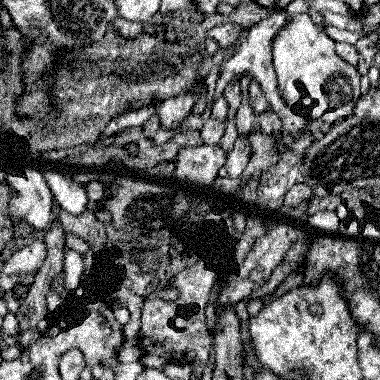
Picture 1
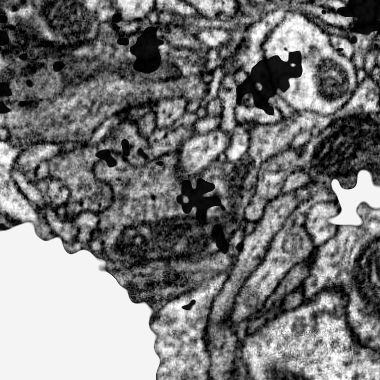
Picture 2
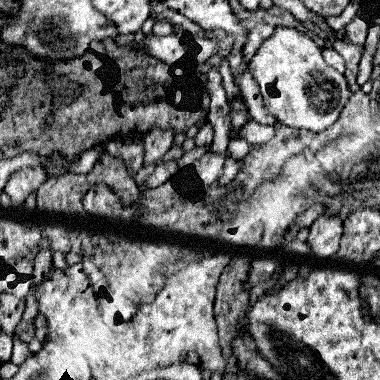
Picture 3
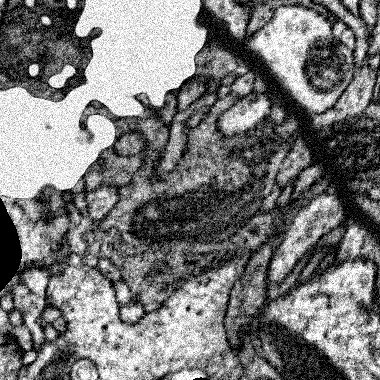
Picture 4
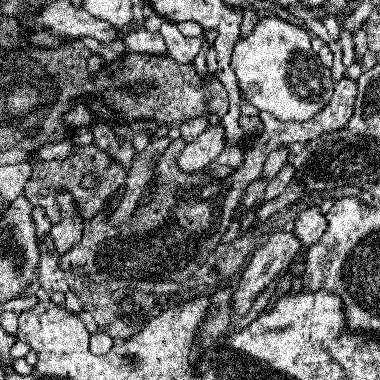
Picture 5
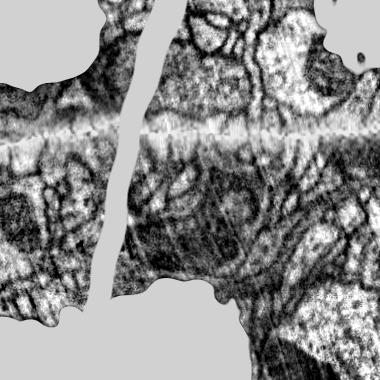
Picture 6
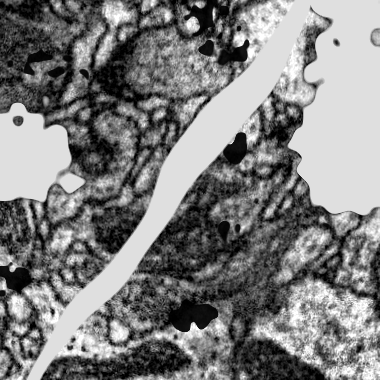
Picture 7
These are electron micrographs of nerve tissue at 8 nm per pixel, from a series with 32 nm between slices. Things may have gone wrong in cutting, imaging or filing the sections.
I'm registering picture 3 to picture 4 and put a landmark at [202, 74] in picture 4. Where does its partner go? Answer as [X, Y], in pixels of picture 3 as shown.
[163, 129]

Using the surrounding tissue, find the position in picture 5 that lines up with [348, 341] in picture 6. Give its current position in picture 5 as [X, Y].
[316, 349]

